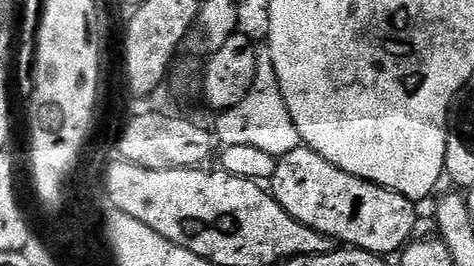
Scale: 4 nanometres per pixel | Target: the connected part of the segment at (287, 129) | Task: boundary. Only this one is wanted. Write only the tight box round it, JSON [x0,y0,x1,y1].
[214,49,302,160]

